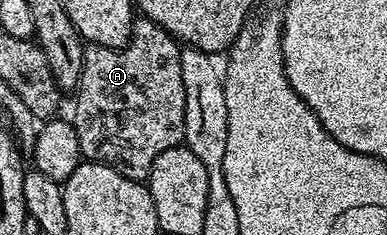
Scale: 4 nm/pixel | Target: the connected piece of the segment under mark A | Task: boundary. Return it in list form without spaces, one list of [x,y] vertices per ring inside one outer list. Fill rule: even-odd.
[[[146,17],[136,18],[132,22],[131,38],[128,39],[124,47],[102,47],[100,43],[84,46],[79,86],[73,95],[73,98],[75,98],[73,122],[75,132],[77,133],[77,141],[79,142],[79,153],[84,160],[92,163],[103,163],[106,167],[111,167],[125,177],[143,181],[150,176],[153,169],[153,161],[157,161],[157,157],[161,157],[161,153],[165,153],[165,149],[173,149],[183,143],[183,130],[185,129],[185,81],[181,81],[180,50],[180,44],[169,32],[161,29],[161,25],[157,25],[153,20]]]

